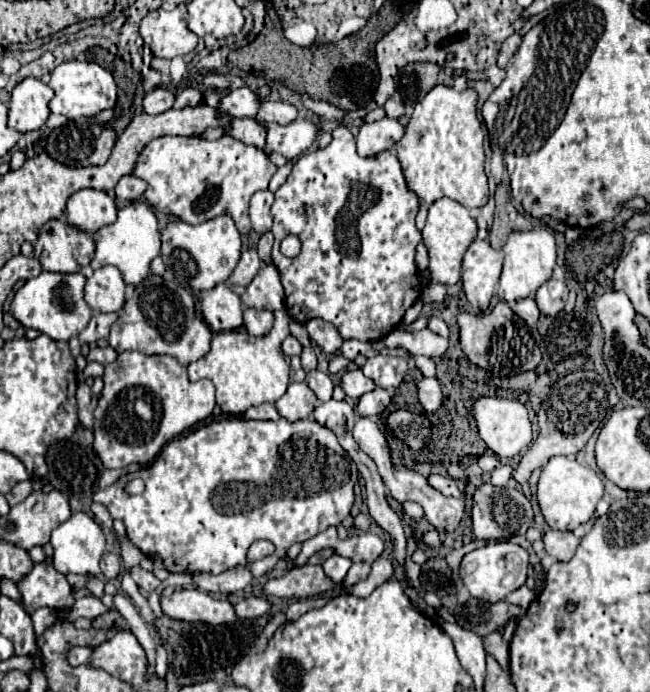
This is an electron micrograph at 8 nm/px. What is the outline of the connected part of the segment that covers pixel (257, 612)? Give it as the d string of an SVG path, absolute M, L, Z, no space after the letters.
M243 598L239 600L235 606L235 614L237 618L261 618L263 614L269 612L271 604L267 598Z

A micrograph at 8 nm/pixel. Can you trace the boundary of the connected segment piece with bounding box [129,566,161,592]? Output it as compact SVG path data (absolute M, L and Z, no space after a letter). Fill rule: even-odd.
M135 566L131 572L131 578L137 582L137 586L141 588L141 590L145 590L145 592L153 592L155 588L159 588L159 580L151 574L151 572L147 572L147 570L141 570L139 566Z

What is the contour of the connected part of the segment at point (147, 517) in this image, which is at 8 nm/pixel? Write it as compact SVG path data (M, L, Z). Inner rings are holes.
M231 416L231 418L223 418L223 420L213 420L193 432L187 432L179 438L173 438L171 442L167 442L163 446L163 450L159 452L159 456L143 470L135 472L135 474L125 474L121 476L115 484L111 484L109 488L105 490L97 490L93 494L93 502L99 502L103 504L109 514L113 518L119 518L123 520L125 524L125 530L127 530L127 538L149 558L155 558L159 556L163 560L163 566L167 572L185 572L185 574L199 574L199 572L209 572L209 574L221 574L225 570L231 570L235 566L249 566L253 578L261 578L267 570L271 570L279 558L285 556L287 548L295 542L305 542L313 536L317 536L319 532L323 532L327 526L337 526L339 522L343 522L347 516L349 516L349 510L353 506L353 486L357 484L357 466L355 462L349 458L349 454L341 448L341 444L337 442L335 434L317 424L315 420L297 420L297 422L287 422L285 418L279 418L277 422L271 422L271 420L245 420L245 418L237 418L237 416ZM131 478L141 478L145 482L145 490L143 494L139 496L127 496L123 492L125 484L131 480ZM255 540L271 540L275 544L275 554L273 556L267 556L263 560L257 560L257 562L247 562L247 550L249 546L255 542Z

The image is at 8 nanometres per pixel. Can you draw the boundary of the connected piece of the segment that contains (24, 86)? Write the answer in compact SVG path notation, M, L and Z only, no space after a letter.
M39 78L21 80L13 92L9 102L9 126L17 132L39 130L49 116L49 100L53 98L53 90L41 82Z

